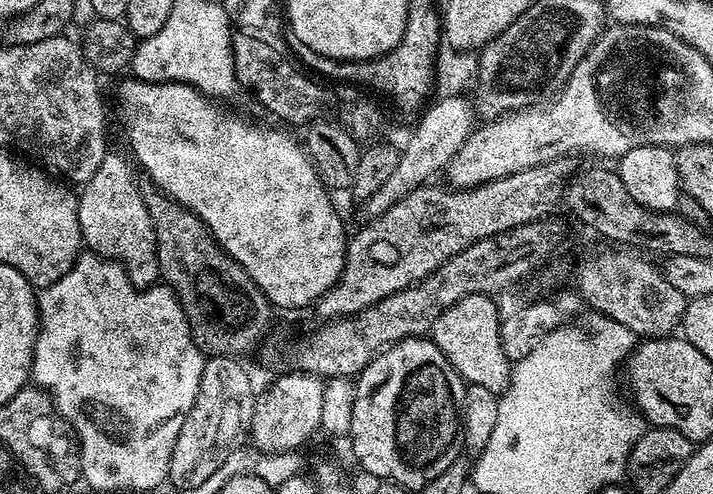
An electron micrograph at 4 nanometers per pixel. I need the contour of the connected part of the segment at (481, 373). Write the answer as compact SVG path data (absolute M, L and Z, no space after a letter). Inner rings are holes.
M470 294L454 302L454 306L438 314L430 338L465 382L484 386L500 394L508 387L510 361L508 355L504 353L503 342L500 340L502 312L496 309L494 301L492 296Z

